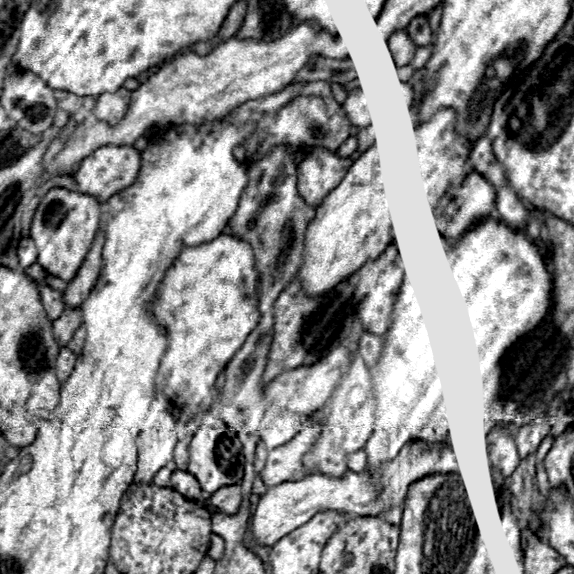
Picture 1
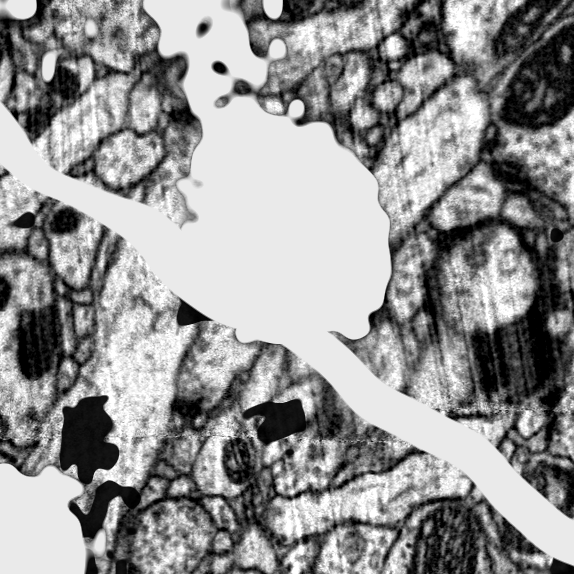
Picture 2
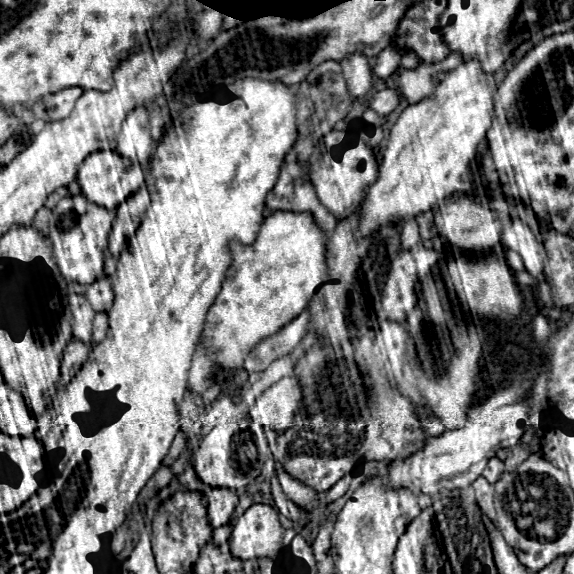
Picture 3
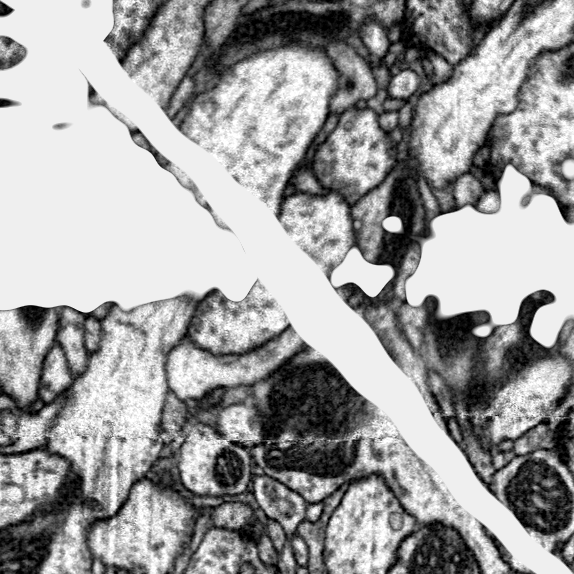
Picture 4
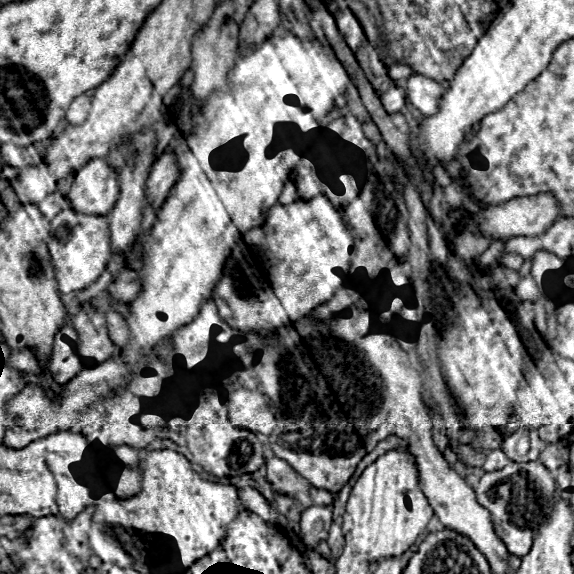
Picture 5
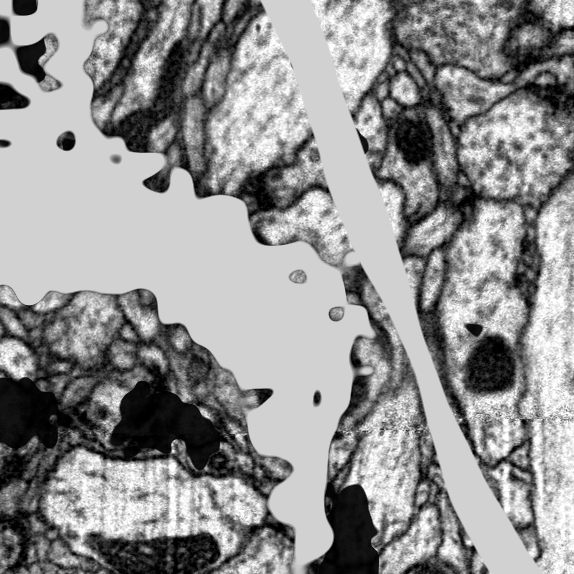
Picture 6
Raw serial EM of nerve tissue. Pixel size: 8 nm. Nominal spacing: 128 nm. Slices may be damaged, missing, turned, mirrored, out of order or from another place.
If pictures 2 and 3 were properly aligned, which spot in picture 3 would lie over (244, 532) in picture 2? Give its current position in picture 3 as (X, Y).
(250, 523)

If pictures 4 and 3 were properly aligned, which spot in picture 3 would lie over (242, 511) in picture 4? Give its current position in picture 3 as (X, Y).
(254, 500)

